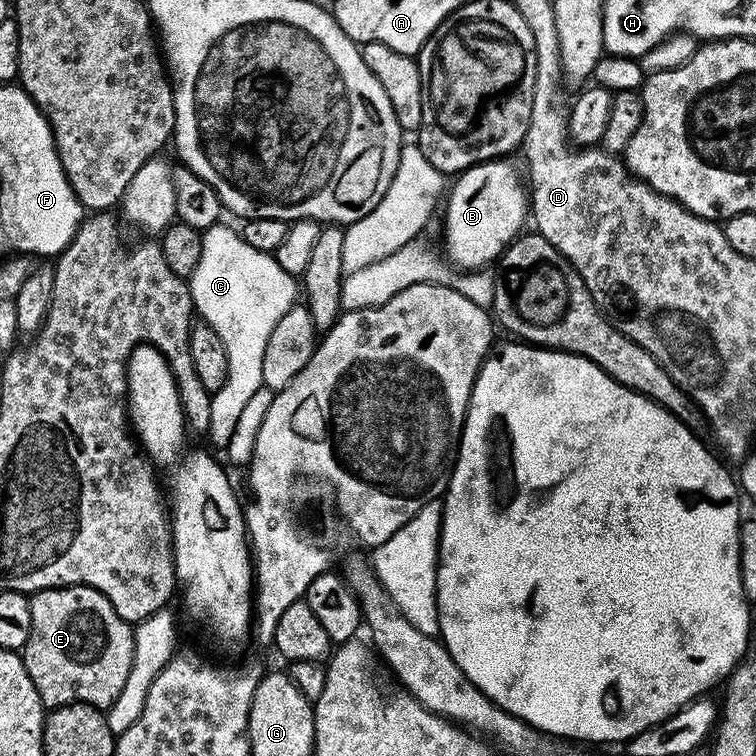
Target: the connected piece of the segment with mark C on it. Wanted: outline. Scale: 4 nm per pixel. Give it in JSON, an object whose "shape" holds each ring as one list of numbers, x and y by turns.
{"shape":[[221,222,214,226,205,229,201,236,202,240,202,257,198,260,198,267,194,270,194,274,188,278,189,288,191,290,191,298,193,302,193,309,197,312,197,315,203,320,203,323,209,325,218,336,223,351,227,359,227,372,224,379,224,384,221,388,212,395,211,400,211,412,210,412,210,426,207,431,207,437,210,438,210,445,213,449,220,448,220,450,227,449,230,442,230,438,233,437,234,428,238,424,239,415,242,414,243,407,249,402,251,395,256,394,257,391,263,387,264,379,262,378,262,359,266,352,266,346,269,345,270,335,273,334,275,326,285,316,286,313,292,307,295,307,297,303,297,296,300,296,300,286,295,278,295,275,290,274,277,262,276,258,267,252,258,251,257,248,250,246,243,240,243,237,236,231,236,233,228,226,227,223]]}

